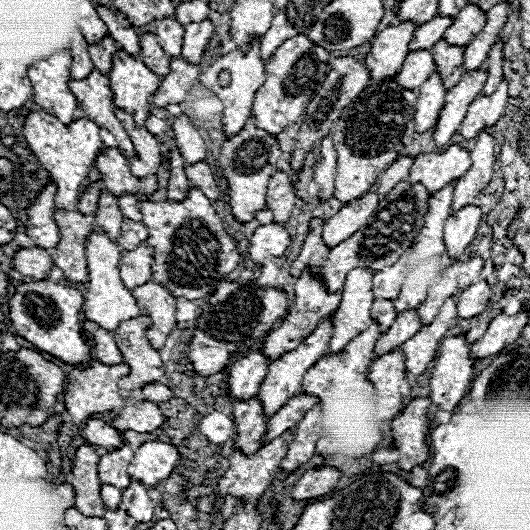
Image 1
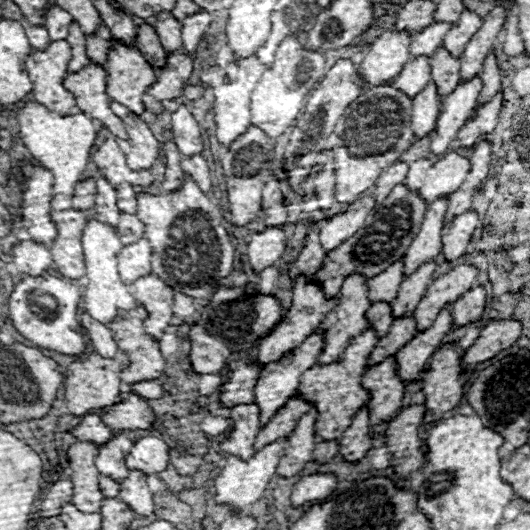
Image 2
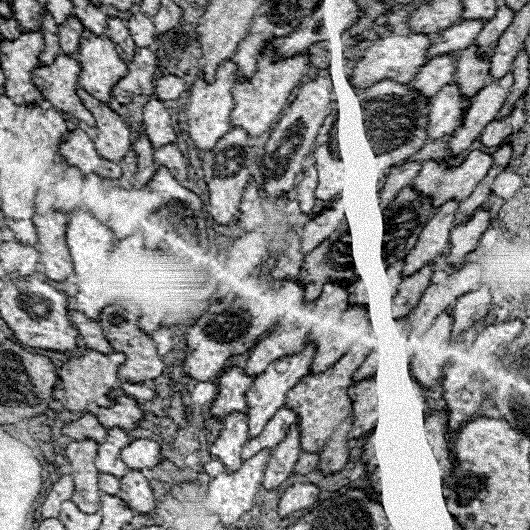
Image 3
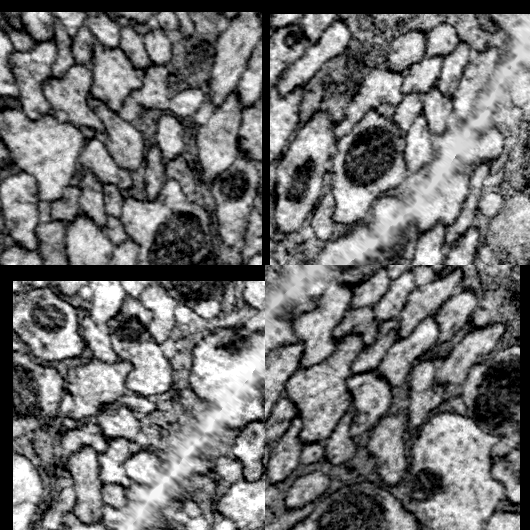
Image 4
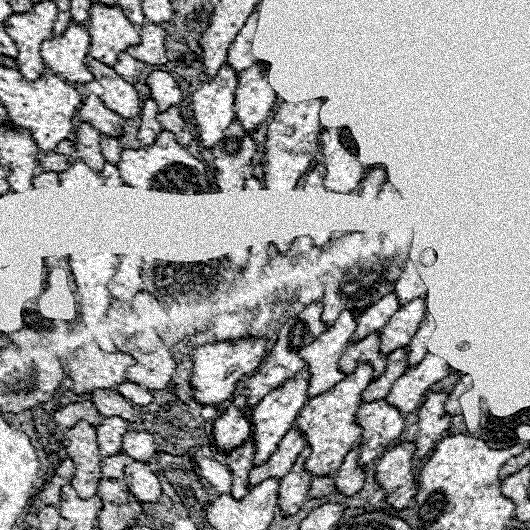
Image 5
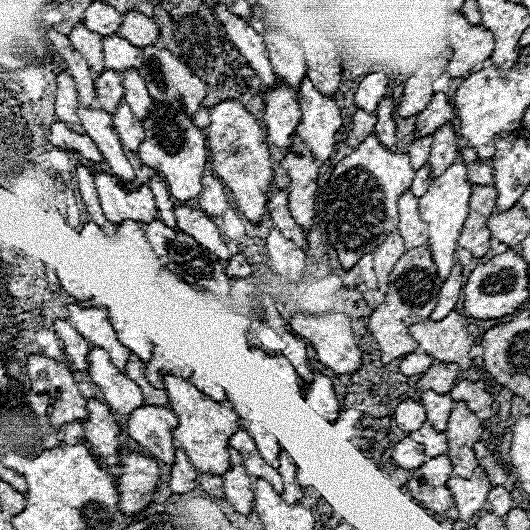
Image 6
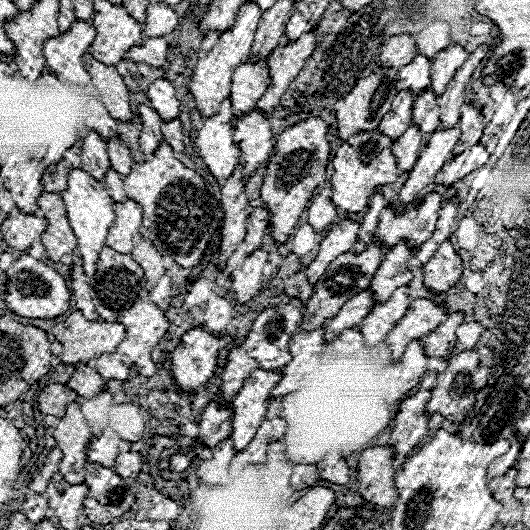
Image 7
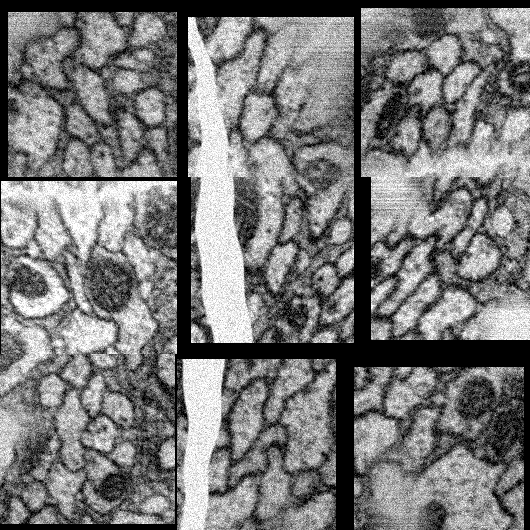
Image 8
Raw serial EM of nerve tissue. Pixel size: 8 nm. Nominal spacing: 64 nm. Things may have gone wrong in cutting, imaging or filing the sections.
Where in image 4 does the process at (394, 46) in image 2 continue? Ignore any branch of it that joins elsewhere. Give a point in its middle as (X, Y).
(382, 90)

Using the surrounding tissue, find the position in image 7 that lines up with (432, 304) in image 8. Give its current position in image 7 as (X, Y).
(396, 320)

